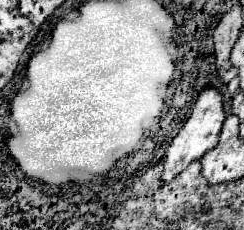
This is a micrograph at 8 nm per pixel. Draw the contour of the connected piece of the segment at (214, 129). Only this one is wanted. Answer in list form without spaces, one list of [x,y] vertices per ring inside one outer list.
[[[204,87],[198,95],[198,101],[192,109],[190,119],[184,123],[184,127],[180,129],[180,133],[174,137],[174,141],[170,143],[166,155],[164,155],[164,171],[162,171],[162,181],[172,181],[182,169],[186,169],[194,159],[200,159],[208,149],[212,149],[214,145],[218,145],[218,137],[224,125],[226,113],[224,113],[224,101],[222,95],[216,87]]]

